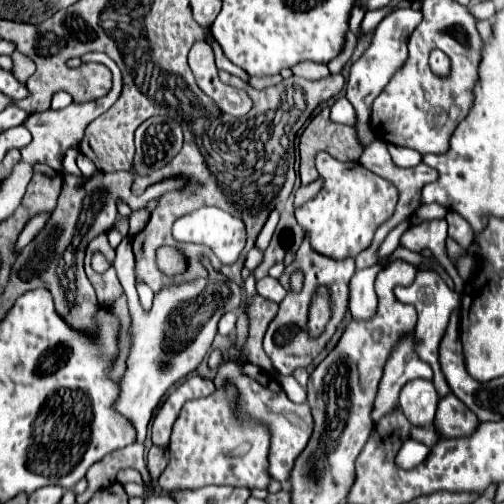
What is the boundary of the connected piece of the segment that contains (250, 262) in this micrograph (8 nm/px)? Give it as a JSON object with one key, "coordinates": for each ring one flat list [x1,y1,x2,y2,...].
{"coordinates":[[253,247,253,249,247,253,245,267,247,267,249,271,255,271,261,263,263,263,263,251,261,251,261,249,257,249,257,247]]}

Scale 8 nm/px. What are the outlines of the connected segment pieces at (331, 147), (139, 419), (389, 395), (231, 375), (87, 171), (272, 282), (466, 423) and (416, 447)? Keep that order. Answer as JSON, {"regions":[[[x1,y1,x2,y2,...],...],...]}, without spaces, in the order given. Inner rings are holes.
{"regions":[[[323,109,317,117,311,119,311,123,305,127,301,135,301,183,307,185,315,181,317,169,315,169,315,155,319,151,329,153,337,161,359,161,363,153,363,143,359,141,353,127,337,125,329,119,329,109]],[[125,237,119,247,115,249,115,261,113,267,117,271,117,277,127,293,129,299,129,311,131,311,131,355,127,359,127,373,121,381,121,395,115,403,115,409,131,419,131,423,137,429,137,441,145,441,147,423,151,419,153,409,159,405,161,397,167,393,167,389,185,377,187,373,195,371,197,365,203,361,203,357,209,353,213,337,217,335,217,323,227,311,239,311,243,303,243,287,223,273,213,271,207,279,197,279,193,283,169,285,165,291,165,309,151,309,149,313,143,313,135,289,135,259,131,251,131,241]],[[413,333,404,336,393,348,385,365,385,373,379,383,379,393,375,399,375,409,371,413,373,421,379,421,385,413,397,407,401,387,411,379,433,379,433,371,427,363,421,363,413,353]],[[225,361,215,375,215,385,221,387,223,381,227,381,227,379,233,381,235,387,239,389,239,409,243,409,243,415,247,413,271,429,269,475,281,483,287,483,299,453,307,447,307,441,311,439,311,433,313,433,311,407,307,403,297,405,297,403,289,401,289,397,281,389,279,381,271,373,263,371,257,365,251,365,251,363,239,365,233,361]],[[79,153,79,155,77,156,76,163,77,163,77,166,80,169,81,173,84,176,90,176,95,171,97,171,94,163,88,157,83,155,82,153]],[[263,277,261,281,257,281,257,293,275,303,283,301,283,297,287,295,287,291,279,285,279,279,273,279,273,277]],[[447,395,439,401,435,415,435,427,441,437,469,437,479,425,479,419,467,405,463,405,455,395]],[[409,439,403,443,399,455,397,455,397,465,403,469,413,469,415,465,419,465,425,457,429,455,429,447,423,445,421,441]]]}

